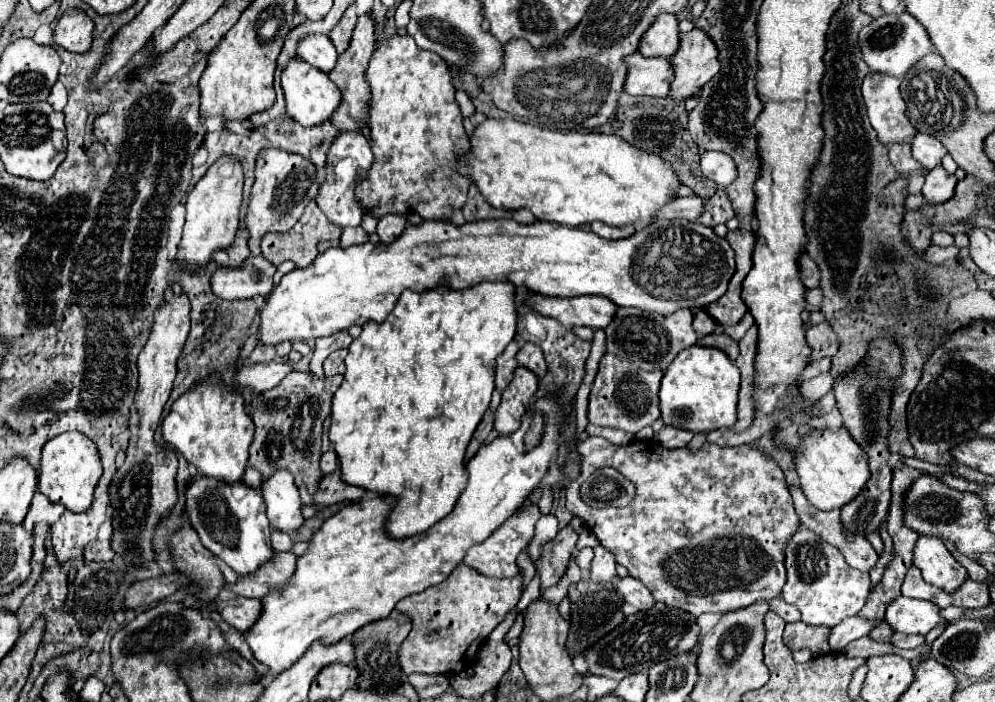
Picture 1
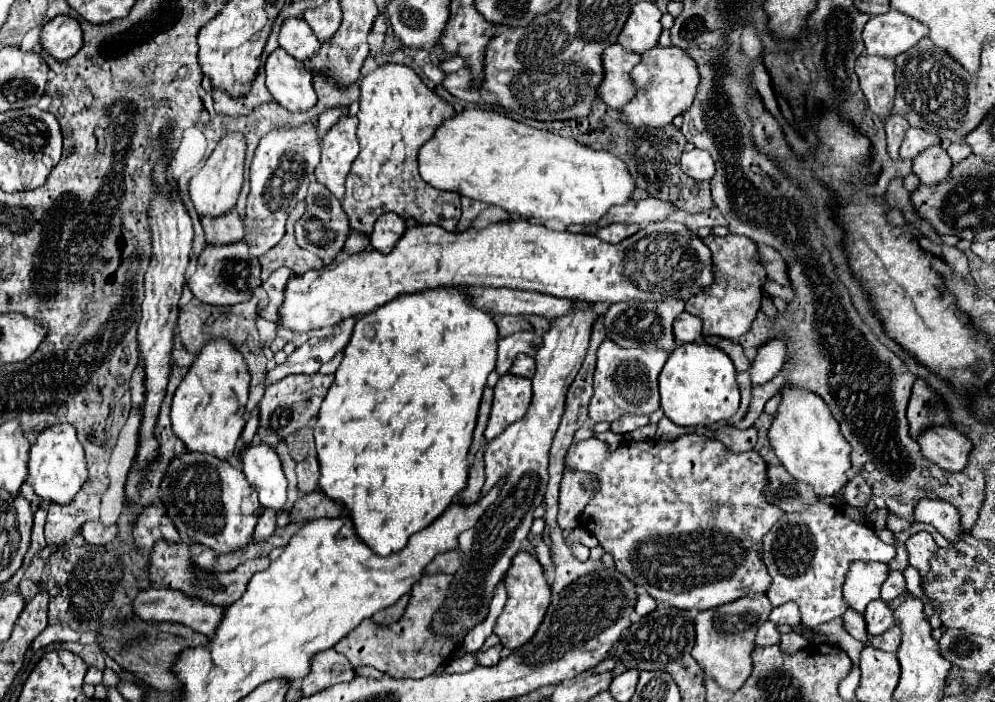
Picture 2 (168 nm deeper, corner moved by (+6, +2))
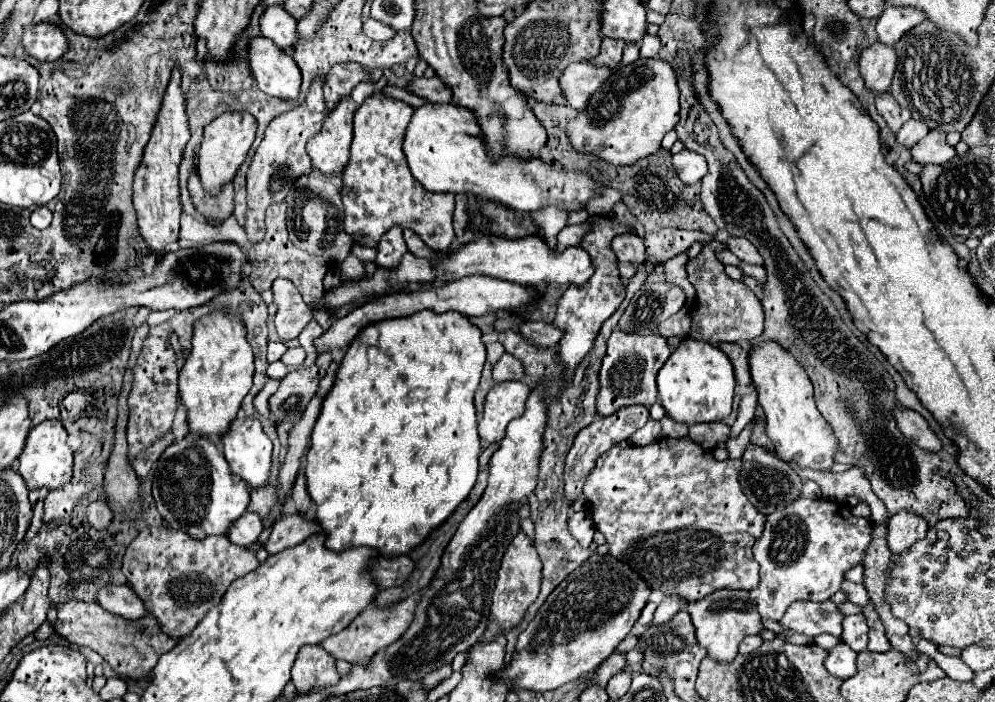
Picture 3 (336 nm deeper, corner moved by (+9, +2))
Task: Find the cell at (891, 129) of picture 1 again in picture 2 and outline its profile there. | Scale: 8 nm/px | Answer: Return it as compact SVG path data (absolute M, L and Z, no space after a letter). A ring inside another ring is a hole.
M860 55L856 61L856 75L870 111L886 121L894 107L894 61Z

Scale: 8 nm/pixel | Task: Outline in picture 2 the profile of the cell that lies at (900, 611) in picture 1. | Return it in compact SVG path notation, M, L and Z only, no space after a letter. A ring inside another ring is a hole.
M874 599L872 603L868 603L864 617L866 617L866 627L870 637L888 631L892 625L898 625L894 617L894 609L888 603L884 603L884 599Z

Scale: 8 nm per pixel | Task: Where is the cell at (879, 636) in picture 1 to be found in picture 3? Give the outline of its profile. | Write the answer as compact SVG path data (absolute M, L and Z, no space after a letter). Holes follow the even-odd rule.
M797 601L793 603L781 623L793 631L815 637L819 633L829 633L833 637L841 635L843 615L837 611L833 601Z

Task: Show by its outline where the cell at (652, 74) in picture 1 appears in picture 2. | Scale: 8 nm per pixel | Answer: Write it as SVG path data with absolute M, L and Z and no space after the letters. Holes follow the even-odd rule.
M618 43L604 51L604 81L598 89L600 99L610 107L622 107L636 97L636 85L632 85L632 67L640 63L640 55L622 49Z

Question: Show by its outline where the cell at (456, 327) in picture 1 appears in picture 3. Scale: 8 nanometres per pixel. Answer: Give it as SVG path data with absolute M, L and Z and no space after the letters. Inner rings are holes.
M419 311L409 317L387 319L375 325L365 327L359 337L349 345L341 367L337 371L337 379L333 389L323 401L319 419L315 423L311 435L311 449L307 453L305 465L305 479L307 479L307 493L315 501L315 521L321 525L325 533L325 547L333 551L343 551L349 547L369 547L377 549L381 557L393 559L399 555L407 555L419 543L423 543L433 529L445 523L449 515L467 499L469 491L477 479L477 459L481 453L479 435L477 435L477 413L473 405L473 395L481 379L481 369L485 363L485 345L481 341L481 331L461 313L433 313L433 311Z

